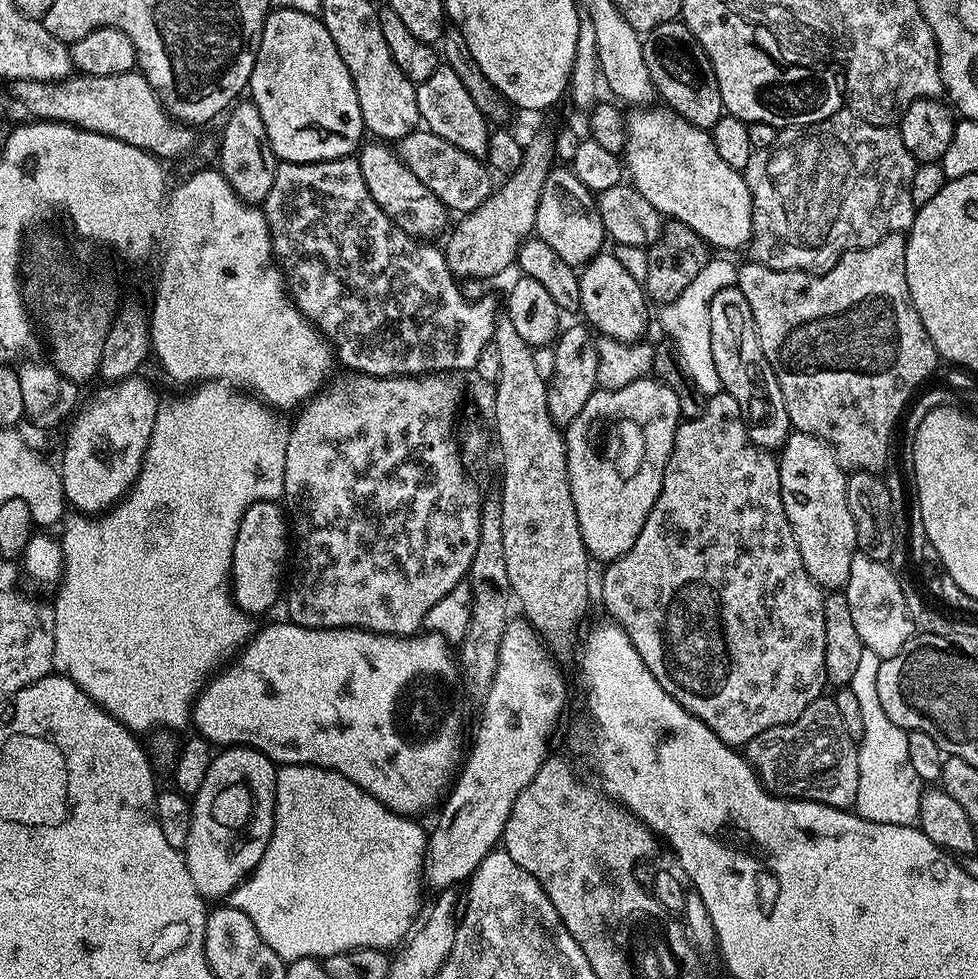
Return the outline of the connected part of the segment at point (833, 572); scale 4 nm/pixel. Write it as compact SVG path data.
M793 431L778 452L780 493L786 518L798 542L798 554L824 590L840 590L850 578L850 562L858 554L854 518L850 514L846 486L848 476L824 441L810 432Z

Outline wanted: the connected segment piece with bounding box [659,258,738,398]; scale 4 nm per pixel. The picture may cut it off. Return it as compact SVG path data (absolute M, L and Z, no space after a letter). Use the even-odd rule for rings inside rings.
M709 259L708 264L698 270L698 278L694 278L694 282L690 282L690 286L686 286L686 290L682 290L678 298L674 298L674 302L659 309L660 324L669 336L665 337L680 356L690 378L694 378L694 386L698 386L705 398L717 396L722 391L718 366L714 366L714 350L710 350L710 302L714 302L714 294L718 294L718 290L736 284L737 271L735 263L732 265L728 260Z

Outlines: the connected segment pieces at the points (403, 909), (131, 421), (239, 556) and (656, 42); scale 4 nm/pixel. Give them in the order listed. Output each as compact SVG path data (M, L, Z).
M310 764L283 765L276 778L276 827L266 846L266 854L262 854L251 876L233 892L228 893L227 907L237 908L242 910L242 914L248 915L250 922L254 922L254 927L258 929L258 934L262 934L262 942L266 942L266 946L270 946L270 950L274 950L274 954L278 954L285 962L307 956L313 958L337 956L339 952L351 952L353 948L391 949L391 944L399 945L413 931L412 919L420 908L426 832L425 829L423 832L416 823L415 819L400 816L384 804L378 803L370 793L363 792L358 785L350 782L342 774Z
M139 375L127 380L117 380L104 386L100 397L88 405L76 418L68 434L68 445L64 448L64 461L58 464L60 481L64 487L64 498L80 514L104 514L127 497L131 487L140 476L144 455L158 417L158 403L152 388Z
M259 500L257 504L252 504L240 519L232 551L230 595L241 612L268 612L279 596L281 599L280 579L284 576L284 559L287 556L289 559L290 524L285 509L270 500Z
M677 18L670 22L662 22L662 26L654 26L654 30L650 30L643 37L643 41L642 58L646 58L646 70L650 70L657 97L661 101L664 99L668 103L665 105L676 115L686 118L686 122L711 130L726 113L722 94L718 90L718 78L714 78L714 66L710 66L710 58L706 58L706 50L702 50L698 38L694 38L684 21Z

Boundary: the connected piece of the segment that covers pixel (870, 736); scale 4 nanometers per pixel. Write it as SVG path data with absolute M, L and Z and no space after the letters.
M864 651L850 685L858 700L864 724L864 732L858 739L858 794L854 811L857 816L870 822L912 826L920 819L920 799L925 785L918 774L914 774L914 766L910 762L906 747L908 732L890 722L886 710L882 710L882 702L878 702L876 679L880 662L878 654Z

